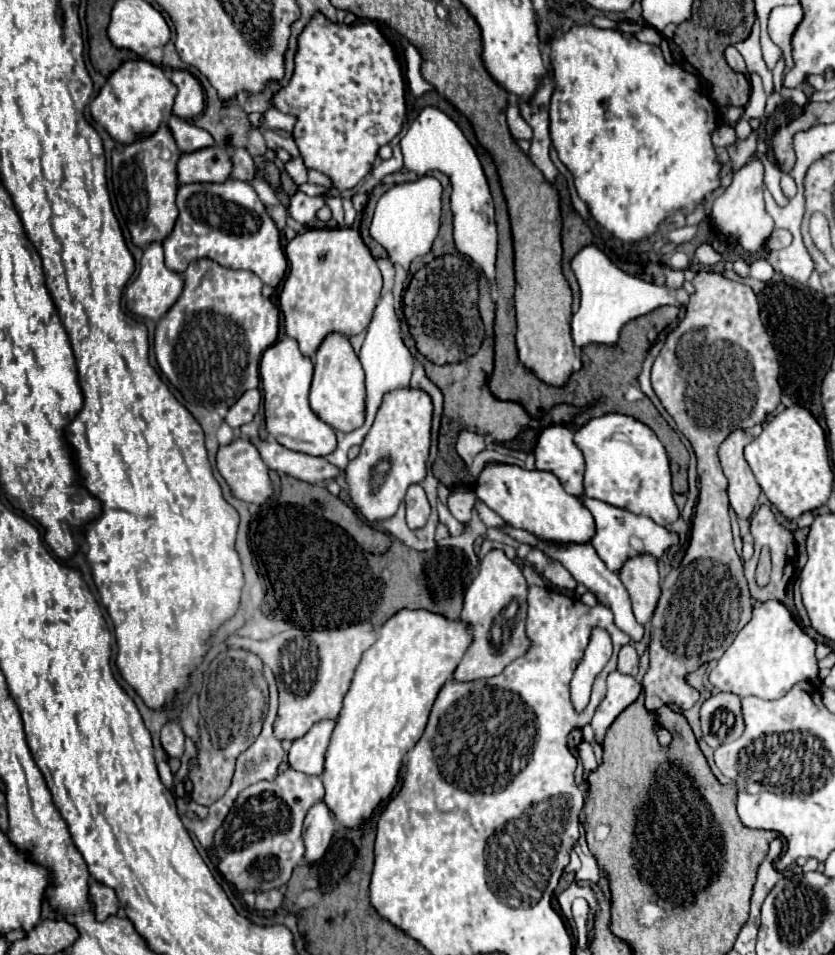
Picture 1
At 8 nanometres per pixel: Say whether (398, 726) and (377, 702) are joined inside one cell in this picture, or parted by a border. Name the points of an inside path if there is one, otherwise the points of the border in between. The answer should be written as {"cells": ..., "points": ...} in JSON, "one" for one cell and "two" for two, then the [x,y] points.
{"cells":"one","points":[[386,715]]}

